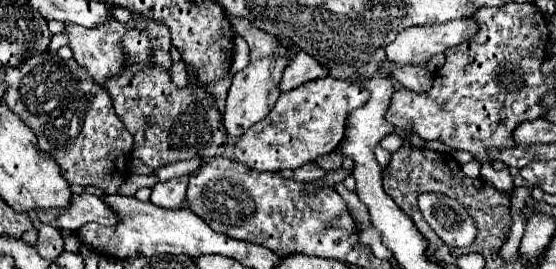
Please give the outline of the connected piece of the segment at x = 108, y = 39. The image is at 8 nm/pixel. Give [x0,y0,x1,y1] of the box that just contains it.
[66,21,130,87]

